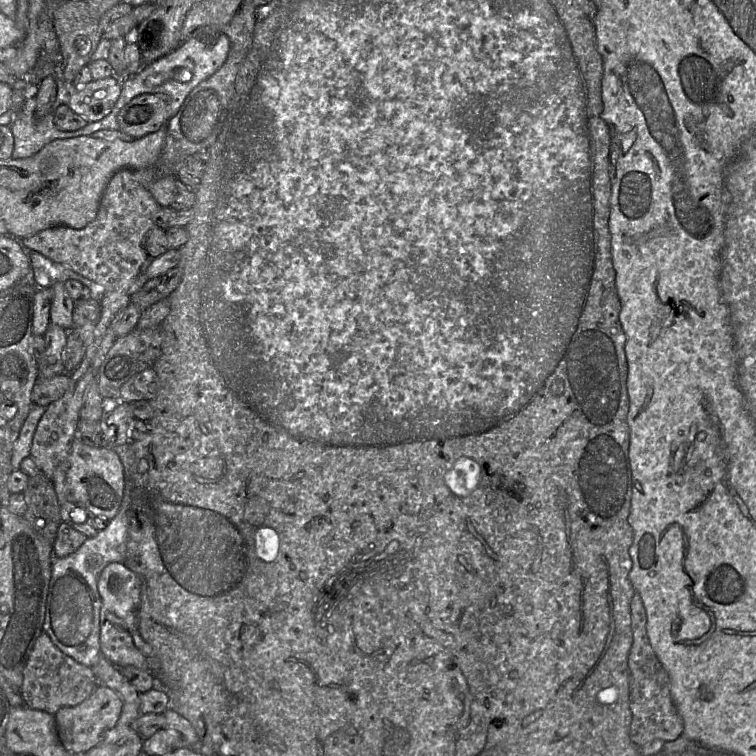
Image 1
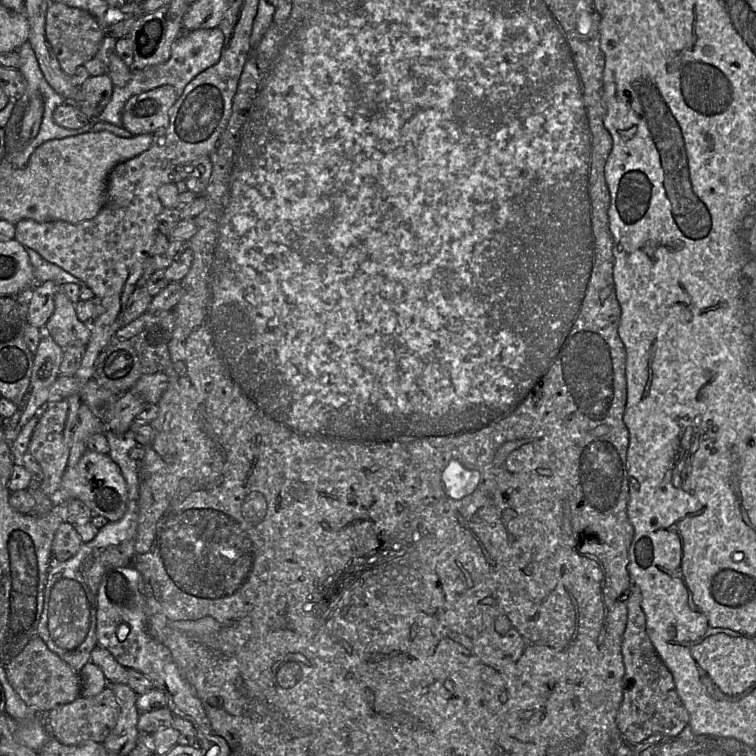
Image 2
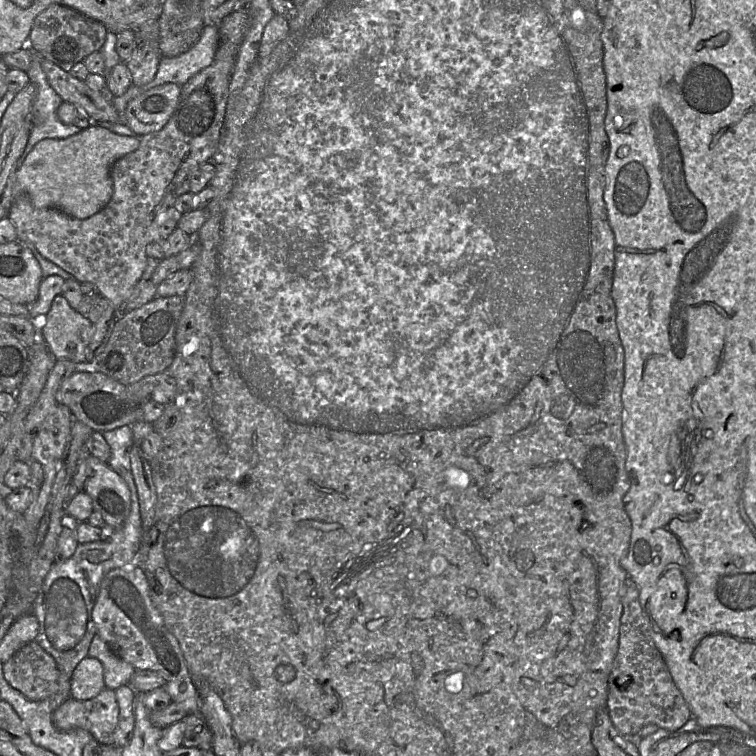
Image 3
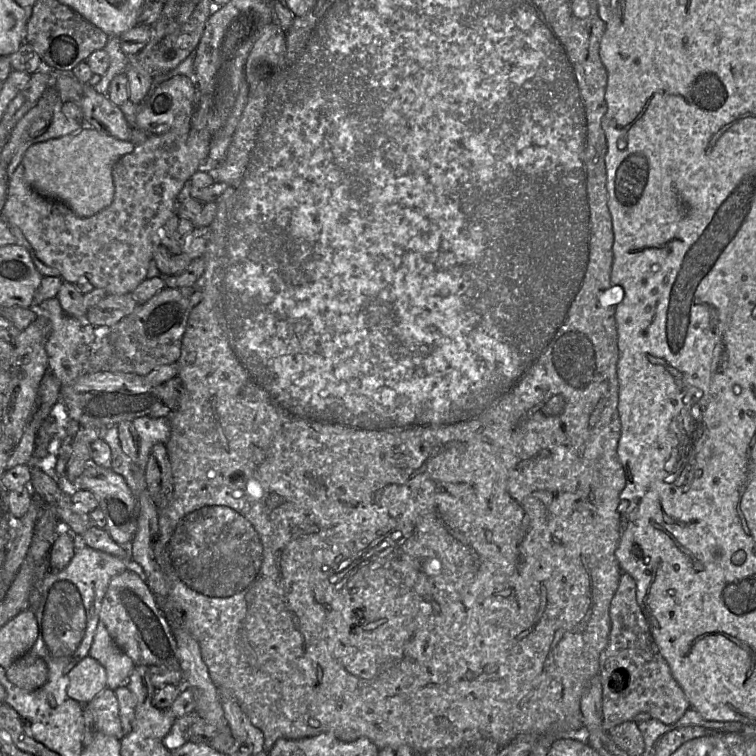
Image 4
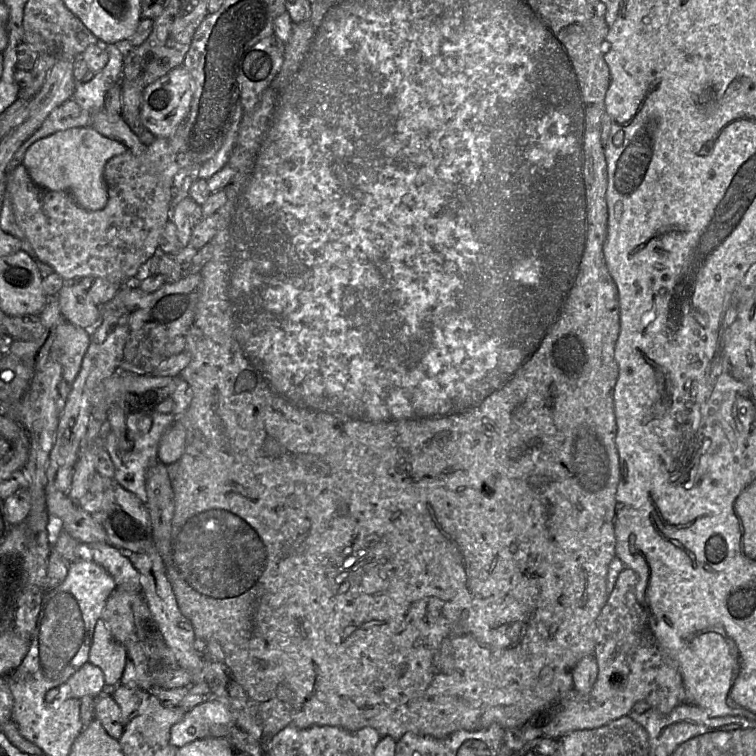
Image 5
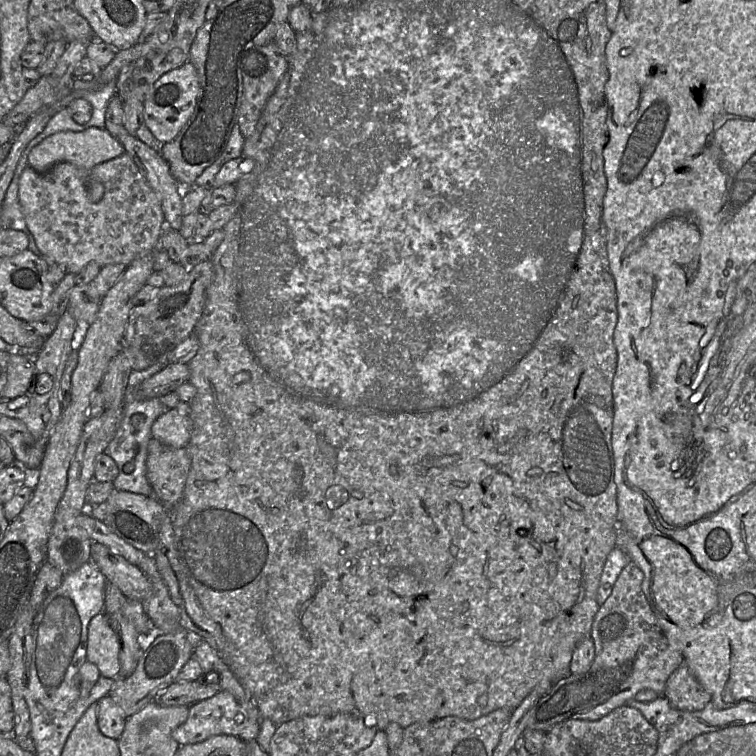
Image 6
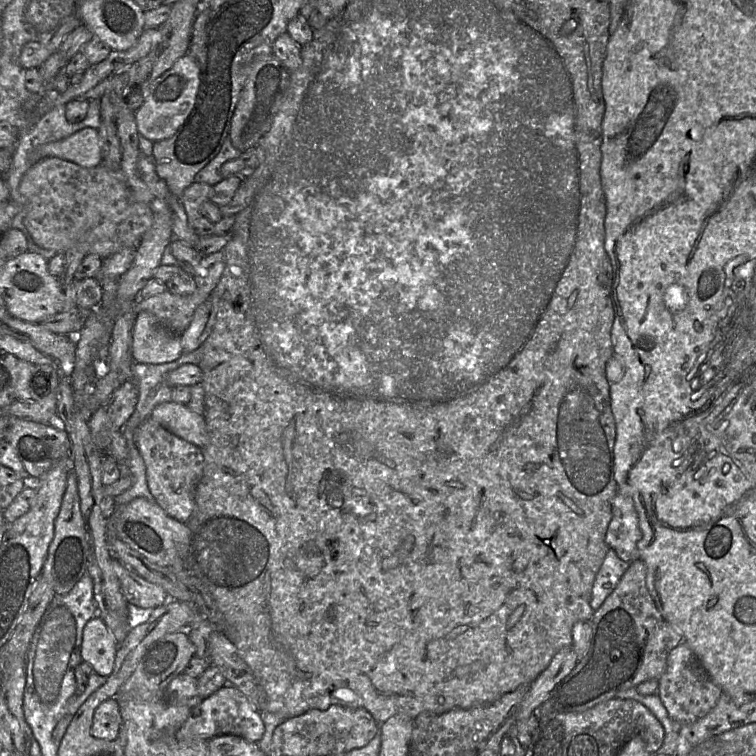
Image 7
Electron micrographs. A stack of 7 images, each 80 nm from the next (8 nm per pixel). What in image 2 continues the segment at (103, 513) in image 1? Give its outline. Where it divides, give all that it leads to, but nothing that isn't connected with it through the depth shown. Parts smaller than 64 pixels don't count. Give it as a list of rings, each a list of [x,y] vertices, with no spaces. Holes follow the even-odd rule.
[[[86,450],[78,463],[67,467],[57,491],[58,501],[79,499],[91,509],[93,515],[105,517],[108,522],[118,521],[127,510],[128,491],[119,466],[108,454]]]

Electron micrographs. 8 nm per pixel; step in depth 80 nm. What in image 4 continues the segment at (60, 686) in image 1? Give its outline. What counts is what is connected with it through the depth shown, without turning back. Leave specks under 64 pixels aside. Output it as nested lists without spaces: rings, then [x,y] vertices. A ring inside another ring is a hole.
[[[29,651],[6,669],[6,676],[17,687],[34,691],[46,683],[48,667],[41,657]]]

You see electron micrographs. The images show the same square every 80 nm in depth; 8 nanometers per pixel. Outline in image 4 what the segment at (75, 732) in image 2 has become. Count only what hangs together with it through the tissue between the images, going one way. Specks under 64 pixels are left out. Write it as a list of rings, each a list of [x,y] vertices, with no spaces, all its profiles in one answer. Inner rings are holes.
[[[105,688],[94,699],[84,707],[89,709],[93,715],[96,731],[121,740],[123,735],[119,703],[113,690]]]

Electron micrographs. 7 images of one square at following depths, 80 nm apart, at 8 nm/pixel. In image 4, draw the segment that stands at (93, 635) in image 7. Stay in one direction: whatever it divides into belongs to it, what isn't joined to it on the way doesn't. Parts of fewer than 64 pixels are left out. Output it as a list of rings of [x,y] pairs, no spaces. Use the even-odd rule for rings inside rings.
[[[101,621],[97,625],[89,656],[105,668],[108,689],[115,691],[120,686],[127,686],[127,680],[136,665],[114,643]]]

